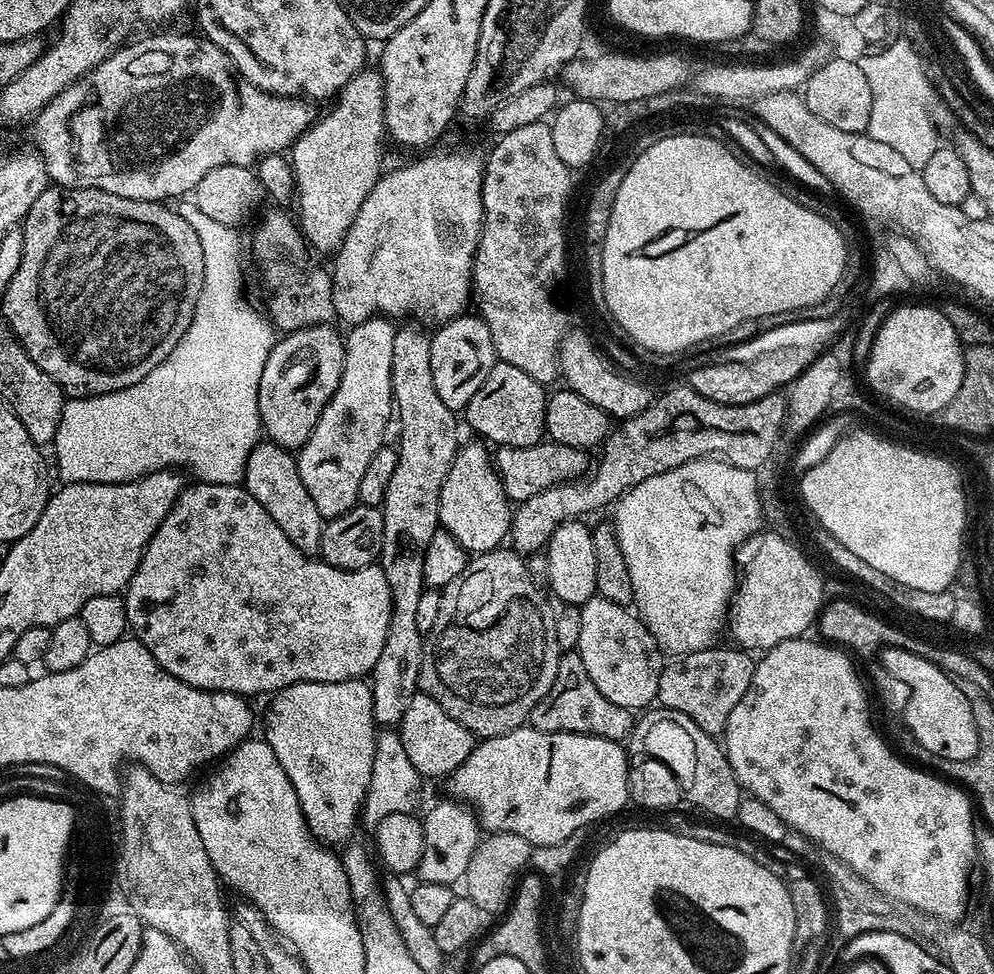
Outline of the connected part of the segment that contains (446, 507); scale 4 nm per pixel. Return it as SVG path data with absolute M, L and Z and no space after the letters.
M484 442L476 443L480 444L461 443L457 447L456 457L450 466L450 474L446 474L446 482L442 482L442 494L438 506L440 528L449 532L469 554L493 552L495 548L501 547L509 539L512 531L512 513L514 511L513 505L504 492L500 475L496 473L494 456L489 445Z

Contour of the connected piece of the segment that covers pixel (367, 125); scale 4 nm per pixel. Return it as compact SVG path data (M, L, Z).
M361 70L358 75L352 79L343 90L335 97L332 109L325 114L324 117L313 119L311 126L299 138L297 138L290 149L290 159L292 161L292 173L296 179L296 190L294 193L295 199L300 199L297 202L296 208L300 211L298 215L298 223L300 230L304 234L305 241L313 249L316 248L320 252L329 252L329 254L335 254L340 250L340 244L346 238L346 234L350 230L350 226L354 222L354 218L358 214L358 210L362 206L362 202L366 202L366 194L370 194L370 190L374 190L374 186L379 182L384 164L384 140L386 141L386 129L384 127L384 79L380 76L379 71Z

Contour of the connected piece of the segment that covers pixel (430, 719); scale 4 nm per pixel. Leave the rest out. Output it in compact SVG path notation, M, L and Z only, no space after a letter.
M419 690L406 705L406 714L402 714L398 731L402 746L406 749L406 758L410 758L414 770L418 770L422 778L451 776L454 770L458 770L458 766L462 766L462 762L466 762L466 758L470 758L478 743L477 737L470 730L466 730L462 722L454 722L454 718L450 718L450 714L446 714L446 710L442 710L442 706L434 702L434 698Z

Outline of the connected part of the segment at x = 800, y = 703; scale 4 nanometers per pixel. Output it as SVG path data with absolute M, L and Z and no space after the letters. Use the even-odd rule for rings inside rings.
M816 638L808 639L778 642L778 646L767 649L761 655L764 657L756 660L754 678L750 678L750 687L747 688L746 694L742 694L738 706L730 710L730 718L722 733L722 747L737 782L751 799L766 802L766 806L770 806L770 810L774 810L774 814L778 814L778 818L782 818L782 822L791 831L793 828L794 831L801 832L806 839L813 840L818 847L825 848L832 855L833 861L854 870L865 884L897 905L905 904L903 906L905 909L915 910L941 922L963 921L960 919L968 908L968 879L972 876L972 860L974 864L978 856L978 831L976 832L975 826L972 825L974 804L969 793L963 787L947 779L939 780L938 777L907 764L902 757L895 756L891 746L880 737L879 730L872 725L872 708L868 705L868 692L864 689L855 666L852 665L853 657L843 648L837 648Z

